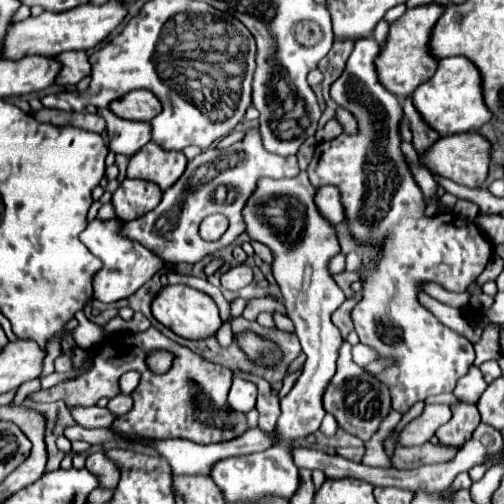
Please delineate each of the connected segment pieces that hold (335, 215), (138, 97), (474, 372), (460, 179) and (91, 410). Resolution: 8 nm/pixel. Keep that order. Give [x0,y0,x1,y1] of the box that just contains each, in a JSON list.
[[315,186,343,224],[109,90,161,122],[455,368,487,404],[421,132,491,188],[69,406,115,428]]

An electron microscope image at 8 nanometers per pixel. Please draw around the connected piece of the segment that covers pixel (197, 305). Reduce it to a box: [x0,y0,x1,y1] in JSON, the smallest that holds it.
[151,286,221,340]

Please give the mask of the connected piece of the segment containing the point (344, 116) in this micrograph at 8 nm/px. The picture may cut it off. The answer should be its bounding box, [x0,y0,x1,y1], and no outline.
[335,108,357,134]

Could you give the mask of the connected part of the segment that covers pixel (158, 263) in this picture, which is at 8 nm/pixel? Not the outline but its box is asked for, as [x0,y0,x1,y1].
[79,218,175,302]

